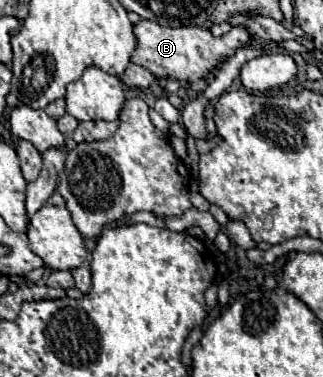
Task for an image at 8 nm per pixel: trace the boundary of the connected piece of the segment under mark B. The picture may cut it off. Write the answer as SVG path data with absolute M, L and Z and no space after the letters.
M141 20L133 26L137 46L131 54L131 62L145 66L157 78L175 78L179 82L199 82L223 56L231 56L237 48L249 44L249 30L243 26L231 28L229 34L215 38L209 30L197 26L163 28L157 22Z

